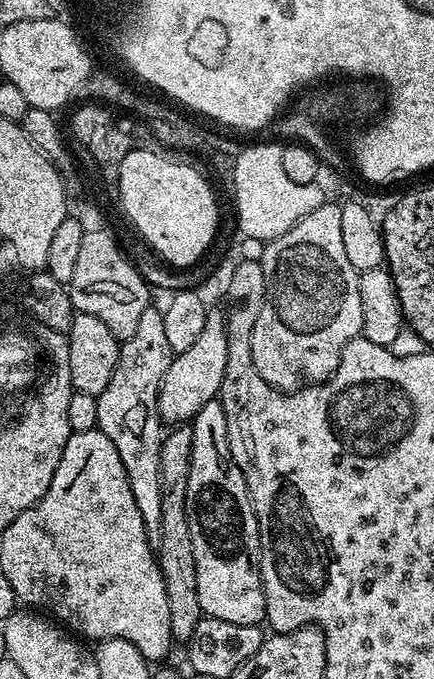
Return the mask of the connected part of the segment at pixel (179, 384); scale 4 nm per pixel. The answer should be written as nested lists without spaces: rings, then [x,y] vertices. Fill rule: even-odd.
[[[210,310],[206,314],[206,326],[202,326],[198,342],[194,342],[190,350],[173,355],[172,365],[162,378],[156,399],[156,411],[159,412],[161,421],[168,426],[191,421],[206,402],[219,397],[225,370],[226,316],[223,311]]]

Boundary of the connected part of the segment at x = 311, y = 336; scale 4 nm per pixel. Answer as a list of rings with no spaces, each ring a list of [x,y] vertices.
[[[339,203],[318,206],[302,218],[277,240],[264,246],[264,277],[266,294],[260,301],[258,322],[252,331],[252,361],[270,386],[281,392],[299,392],[312,384],[329,380],[342,358],[342,350],[362,333],[362,294],[358,294],[360,273],[350,266],[346,258],[346,245],[342,242],[342,210]]]

